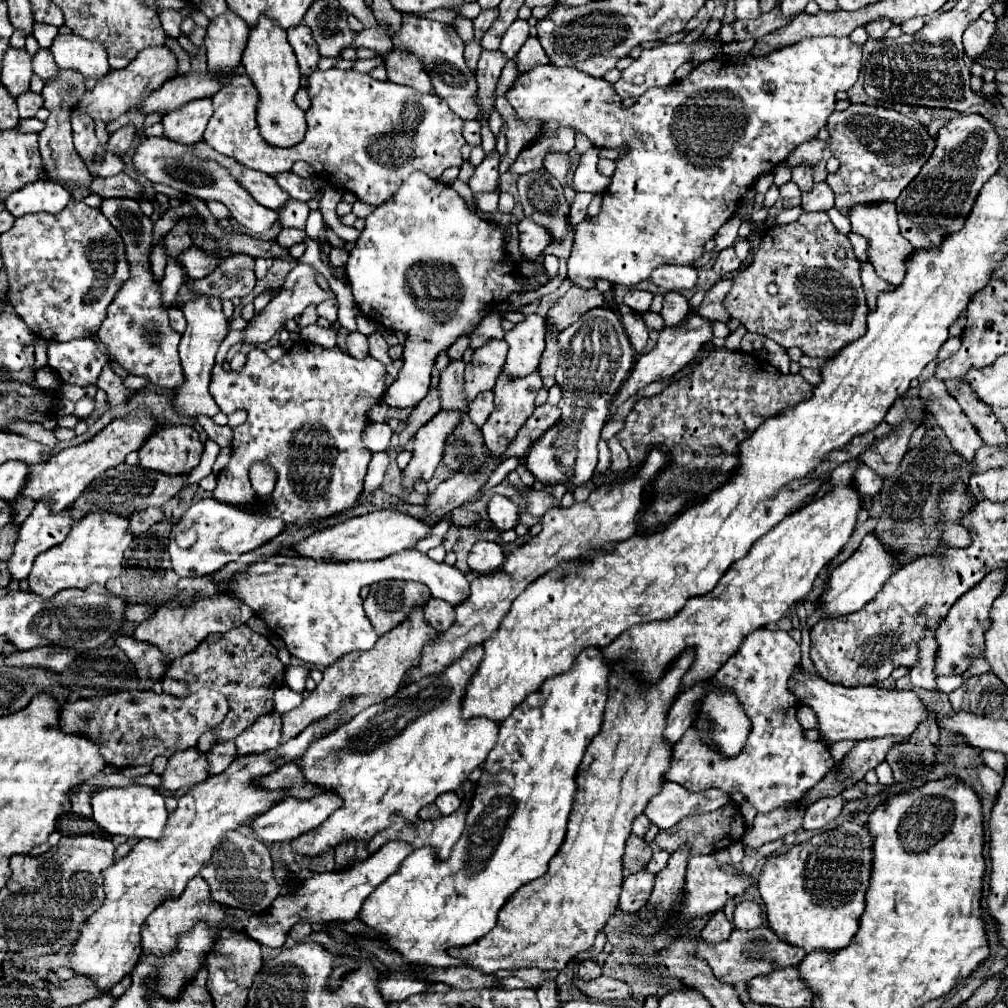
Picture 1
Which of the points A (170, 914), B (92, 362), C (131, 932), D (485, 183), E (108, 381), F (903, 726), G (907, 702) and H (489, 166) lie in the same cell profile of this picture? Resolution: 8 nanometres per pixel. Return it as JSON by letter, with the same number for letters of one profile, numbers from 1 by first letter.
{"A":1,"B":2,"C":3,"D":4,"E":5,"F":6,"G":6,"H":4}

